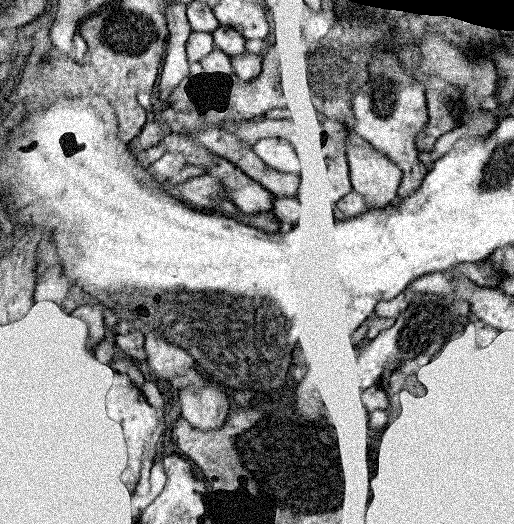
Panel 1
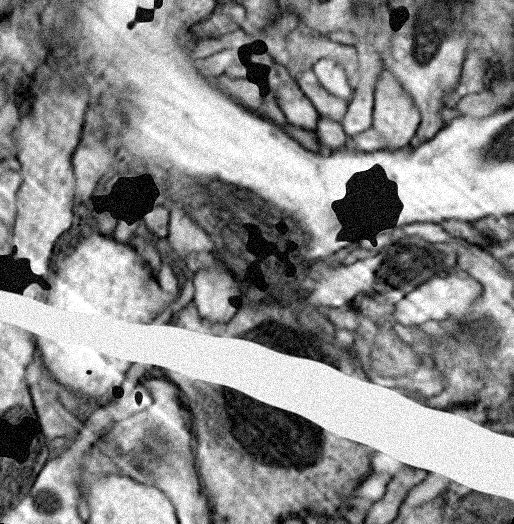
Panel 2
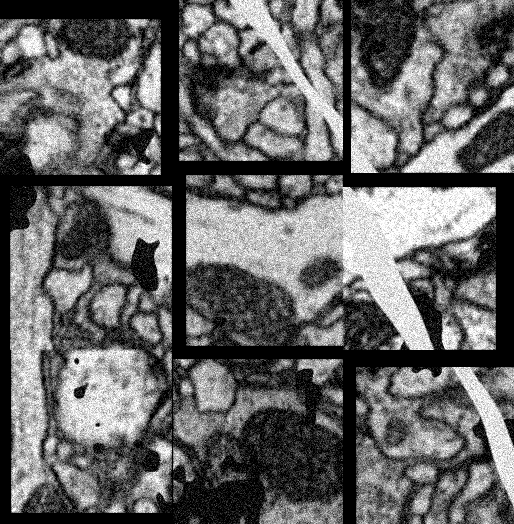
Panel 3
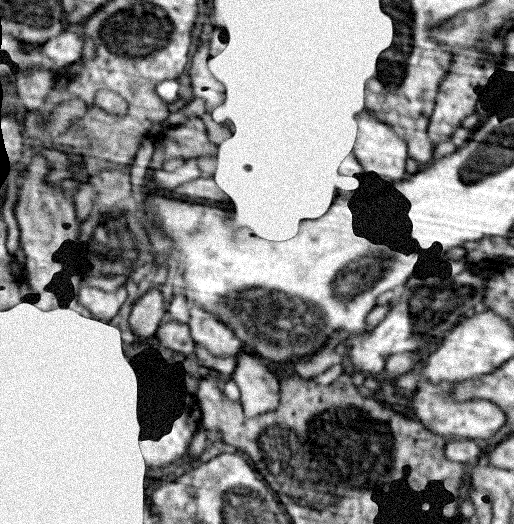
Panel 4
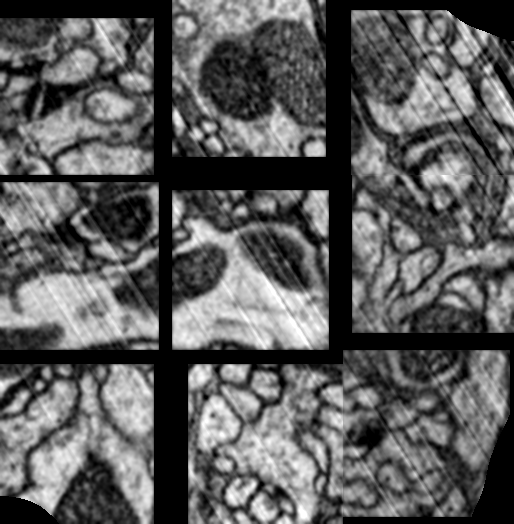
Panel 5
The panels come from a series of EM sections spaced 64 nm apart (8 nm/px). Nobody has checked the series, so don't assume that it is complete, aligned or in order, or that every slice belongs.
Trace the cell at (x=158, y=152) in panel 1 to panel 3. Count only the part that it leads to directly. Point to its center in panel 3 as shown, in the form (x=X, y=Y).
(x=124, y=161)

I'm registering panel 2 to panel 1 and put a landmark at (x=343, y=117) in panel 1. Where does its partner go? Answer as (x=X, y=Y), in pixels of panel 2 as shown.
(x=383, y=54)

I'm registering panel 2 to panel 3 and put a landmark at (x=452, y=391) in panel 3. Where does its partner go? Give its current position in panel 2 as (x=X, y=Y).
(x=445, y=331)

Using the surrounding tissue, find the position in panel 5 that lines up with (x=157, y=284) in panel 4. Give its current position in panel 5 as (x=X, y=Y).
(x=406, y=290)

